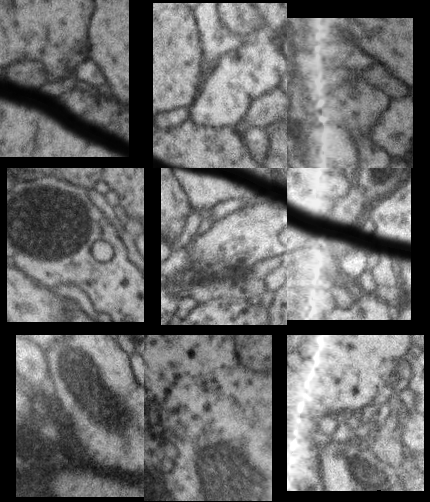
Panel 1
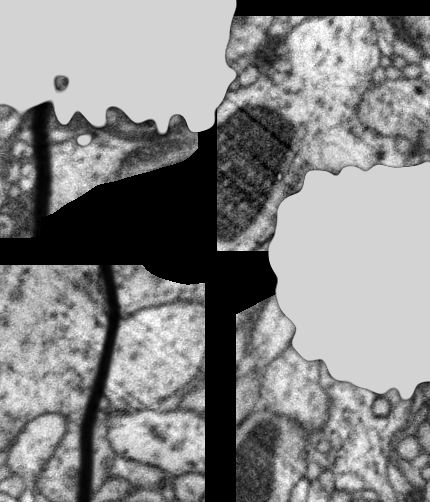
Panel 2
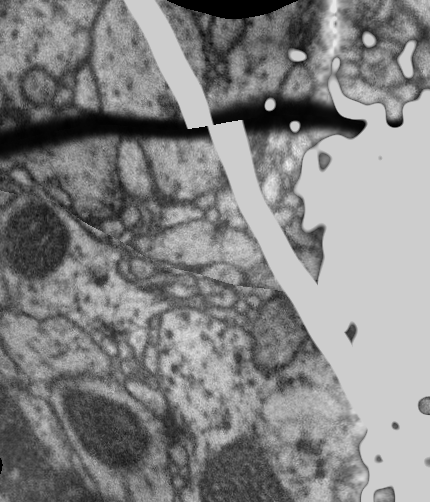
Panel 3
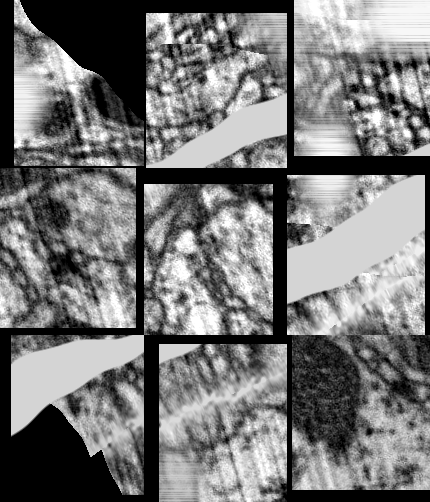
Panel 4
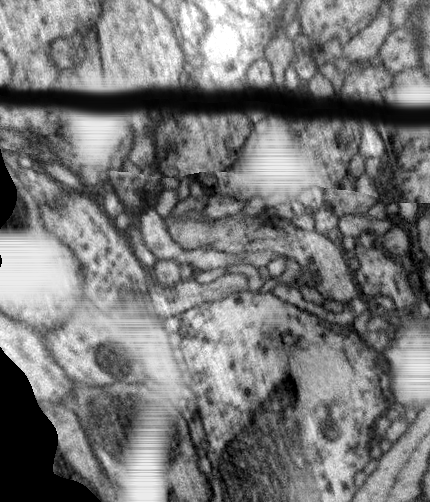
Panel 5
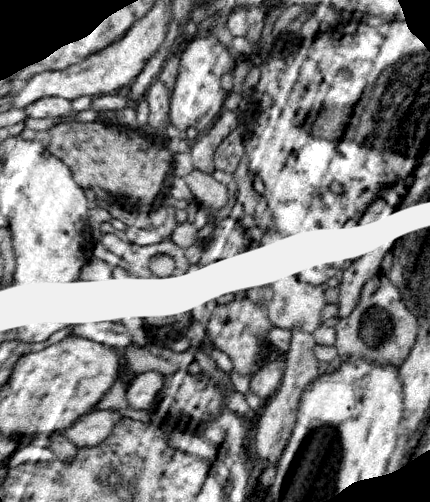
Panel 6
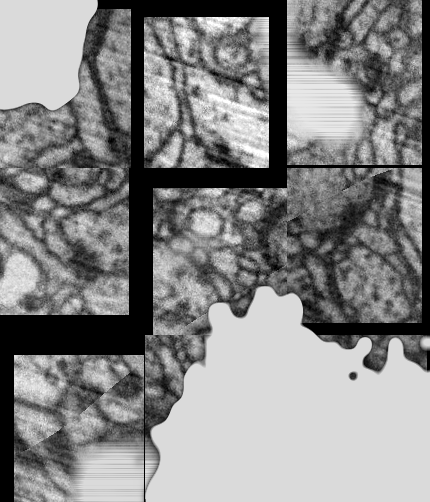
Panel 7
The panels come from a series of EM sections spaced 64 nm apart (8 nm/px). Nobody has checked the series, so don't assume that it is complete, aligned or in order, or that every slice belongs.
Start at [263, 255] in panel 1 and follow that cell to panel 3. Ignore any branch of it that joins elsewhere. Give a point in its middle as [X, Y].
[196, 244]

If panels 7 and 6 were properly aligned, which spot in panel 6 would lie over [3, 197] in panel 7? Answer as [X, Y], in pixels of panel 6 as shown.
[253, 446]

